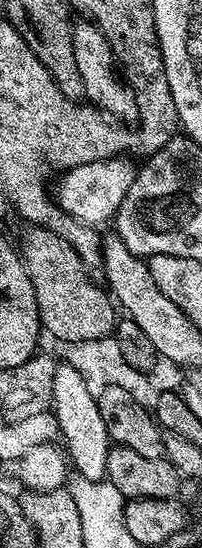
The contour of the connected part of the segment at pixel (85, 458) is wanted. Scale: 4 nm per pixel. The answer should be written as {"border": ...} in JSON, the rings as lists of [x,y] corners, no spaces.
{"border":[[[67,362],[59,363],[54,374],[52,411],[57,419],[59,435],[64,438],[67,457],[76,469],[75,473],[89,481],[103,480],[106,477],[107,454],[112,442],[100,418],[99,406],[94,392],[86,387],[80,372]]]}

